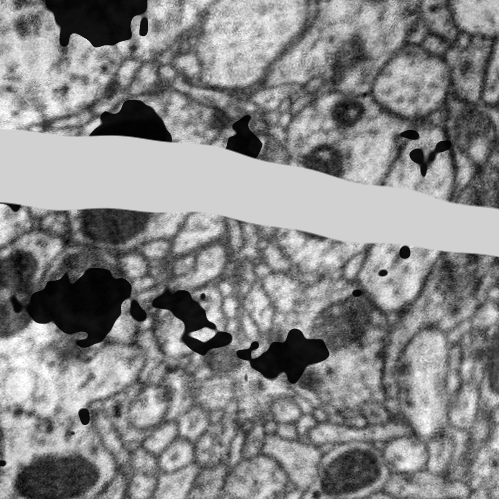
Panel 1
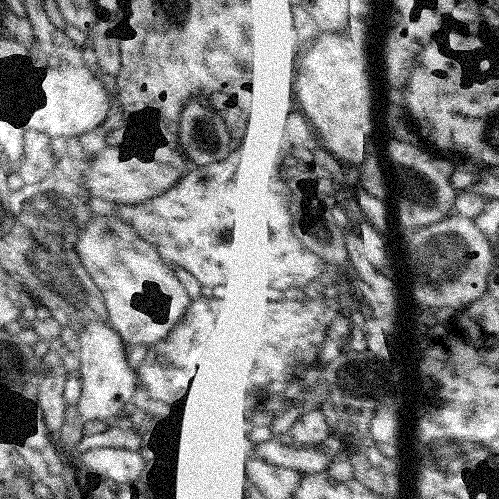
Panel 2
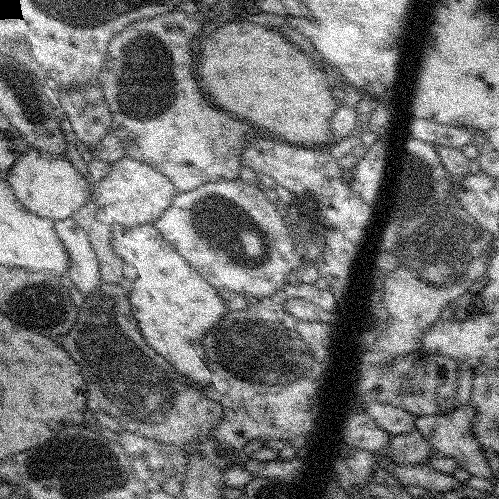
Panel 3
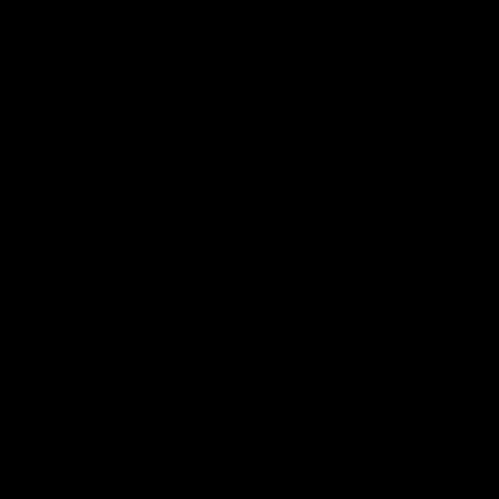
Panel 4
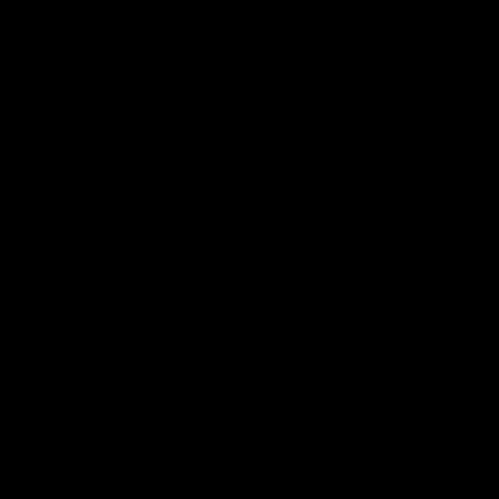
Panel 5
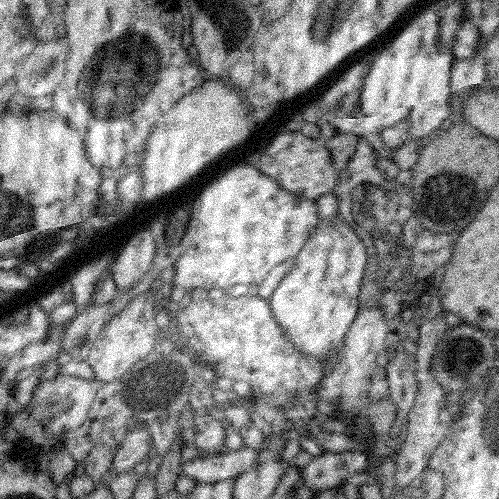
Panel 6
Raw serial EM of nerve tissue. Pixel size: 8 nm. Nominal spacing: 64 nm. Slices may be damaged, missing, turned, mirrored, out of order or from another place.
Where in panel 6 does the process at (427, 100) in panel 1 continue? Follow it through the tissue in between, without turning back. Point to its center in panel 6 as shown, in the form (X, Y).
(302, 166)

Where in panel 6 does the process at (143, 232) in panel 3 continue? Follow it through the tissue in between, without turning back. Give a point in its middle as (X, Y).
(313, 307)

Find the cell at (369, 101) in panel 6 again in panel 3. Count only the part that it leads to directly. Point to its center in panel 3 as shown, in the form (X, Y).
(49, 186)

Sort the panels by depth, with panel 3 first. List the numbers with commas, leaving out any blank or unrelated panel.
3, 1, 2, 6

